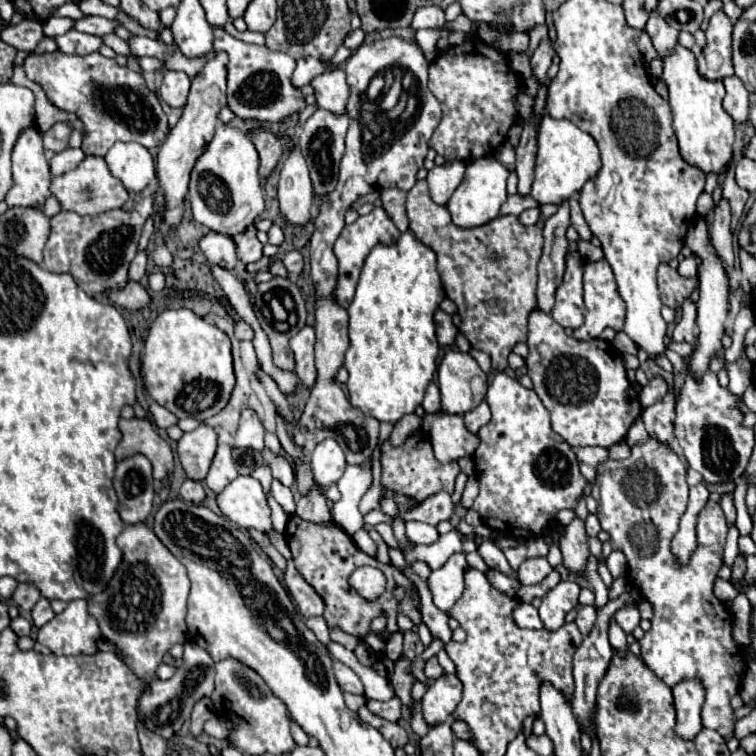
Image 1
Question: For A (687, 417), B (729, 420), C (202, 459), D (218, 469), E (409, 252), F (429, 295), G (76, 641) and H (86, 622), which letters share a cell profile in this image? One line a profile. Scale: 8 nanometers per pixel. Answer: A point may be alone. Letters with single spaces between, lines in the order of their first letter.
A B
C
D
E F
G H

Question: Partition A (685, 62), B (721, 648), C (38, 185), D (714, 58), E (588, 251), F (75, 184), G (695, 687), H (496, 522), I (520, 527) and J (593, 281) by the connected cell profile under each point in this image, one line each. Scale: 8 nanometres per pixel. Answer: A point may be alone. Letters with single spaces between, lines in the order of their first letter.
A
B
C
D
E
F
G
H I
J

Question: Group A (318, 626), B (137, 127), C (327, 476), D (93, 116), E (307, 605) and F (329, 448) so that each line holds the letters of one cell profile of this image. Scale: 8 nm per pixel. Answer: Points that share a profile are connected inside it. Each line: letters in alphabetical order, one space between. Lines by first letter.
A
B D
C F
E

